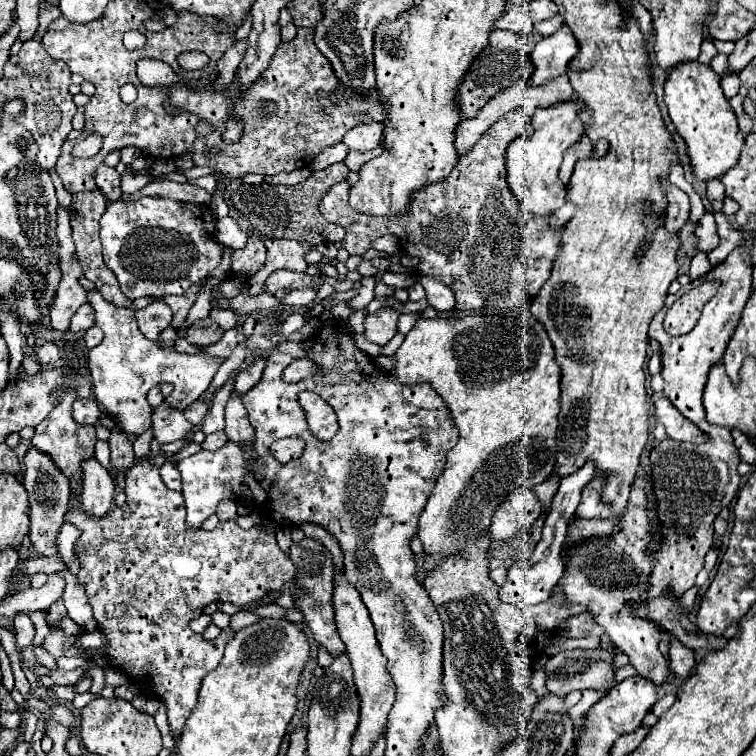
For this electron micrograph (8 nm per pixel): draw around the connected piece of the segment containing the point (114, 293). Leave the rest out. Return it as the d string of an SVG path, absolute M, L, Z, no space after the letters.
M99 189L95 191L81 191L73 195L73 201L69 205L69 215L71 215L71 227L73 227L73 241L77 245L77 257L79 263L83 267L83 273L89 281L95 283L97 291L113 305L117 307L133 307L131 301L127 297L123 297L117 281L115 281L115 273L111 273L111 269L107 269L103 255L101 255L101 241L99 241L99 219L107 209L107 201L103 197L103 193Z

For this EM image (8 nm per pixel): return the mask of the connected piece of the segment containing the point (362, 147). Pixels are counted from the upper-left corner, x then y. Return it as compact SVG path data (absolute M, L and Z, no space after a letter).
M371 123L371 125L359 125L353 127L351 131L347 131L343 143L351 149L351 151L371 151L381 143L383 137L383 125L379 123Z

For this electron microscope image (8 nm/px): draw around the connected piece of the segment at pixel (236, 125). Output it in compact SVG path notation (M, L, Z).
M239 121L227 123L227 129L223 131L223 141L225 143L235 143L239 137L241 137L241 123Z

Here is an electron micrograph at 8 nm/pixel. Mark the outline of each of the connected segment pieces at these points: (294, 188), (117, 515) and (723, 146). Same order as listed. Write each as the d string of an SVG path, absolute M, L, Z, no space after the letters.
M335 163L321 171L313 171L309 179L297 185L271 185L271 183L259 183L259 185L241 185L239 189L231 191L231 203L239 211L241 217L245 217L251 225L251 233L247 239L247 245L233 253L231 257L231 273L229 277L247 277L251 279L255 271L259 271L265 263L267 247L265 239L295 239L301 243L342 242L345 237L345 229L327 219L319 213L319 201L327 193L327 189L343 179L347 179L347 165Z
M137 461L125 475L125 495L127 503L123 507L115 507L113 513L103 519L91 519L77 509L77 501L71 499L65 521L81 529L81 537L77 547L87 547L83 557L79 559L81 571L79 581L85 587L89 605L93 607L93 615L99 623L99 631L105 633L111 655L111 663L129 675L129 679L145 693L155 695L165 701L169 727L173 735L179 735L189 719L197 693L201 687L201 679L217 669L223 659L223 649L235 633L230 627L221 630L218 638L205 640L201 635L189 629L189 619L195 619L203 613L203 607L209 603L229 601L233 605L245 605L249 601L261 599L269 589L281 589L295 581L297 569L289 561L289 557L279 549L275 541L275 525L265 521L267 533L259 529L241 529L235 521L221 521L213 531L191 531L185 525L185 503L183 495L167 489L163 483L159 469L147 461Z
M683 61L681 65L675 65L675 69L667 73L665 81L665 103L669 117L677 133L687 143L695 177L703 181L721 177L727 169L731 169L745 143L737 127L737 117L729 105L729 99L723 95L719 81L721 77L709 65L699 61Z

